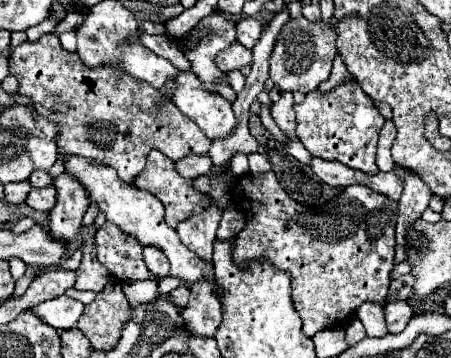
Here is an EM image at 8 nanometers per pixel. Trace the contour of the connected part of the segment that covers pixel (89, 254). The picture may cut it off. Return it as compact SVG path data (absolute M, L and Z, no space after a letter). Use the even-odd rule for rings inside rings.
M88 224L82 226L80 232L80 244L82 246L82 262L80 268L76 270L76 290L92 290L92 292L100 292L104 288L104 284L108 282L108 272L106 268L98 262L96 252L94 252L94 234L96 234L96 224Z

